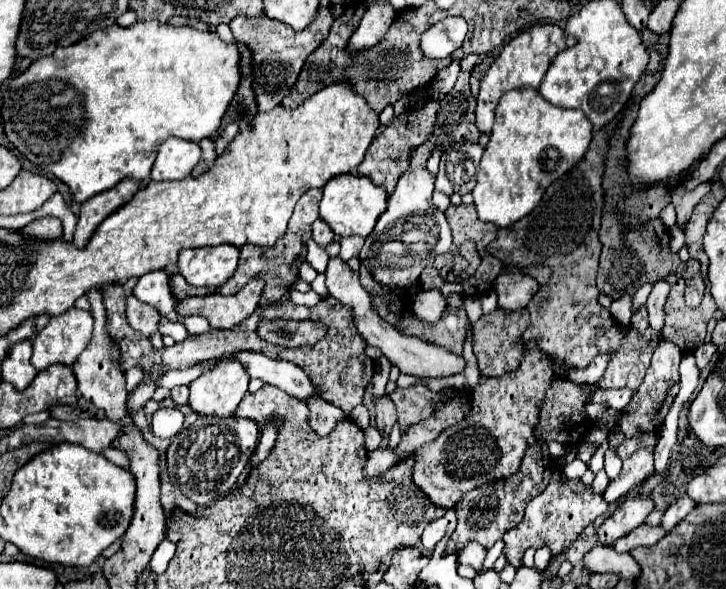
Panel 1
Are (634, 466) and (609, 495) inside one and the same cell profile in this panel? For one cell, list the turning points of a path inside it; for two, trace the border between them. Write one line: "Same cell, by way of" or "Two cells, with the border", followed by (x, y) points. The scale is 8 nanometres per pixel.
Same cell, by way of (627, 479)

